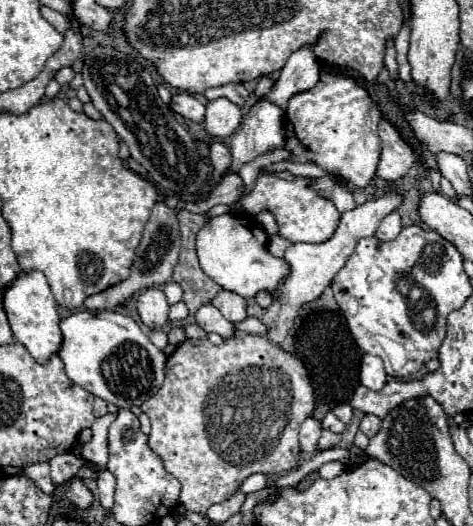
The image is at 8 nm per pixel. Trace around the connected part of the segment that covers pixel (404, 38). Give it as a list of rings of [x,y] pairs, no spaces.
[[[410,17],[404,21],[400,33],[396,35],[396,51],[398,51],[398,69],[402,81],[412,81],[410,63],[408,63],[408,45],[410,45]]]

